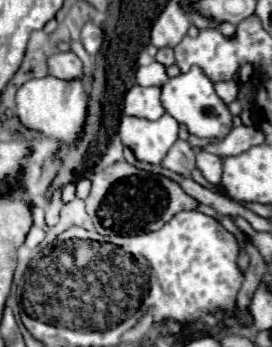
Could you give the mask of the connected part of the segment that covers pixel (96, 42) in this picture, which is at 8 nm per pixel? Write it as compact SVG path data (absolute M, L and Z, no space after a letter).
M88 22L88 24L82 28L80 42L82 42L82 46L86 48L86 52L88 52L90 56L94 56L94 54L98 52L98 48L102 46L102 30L100 30L100 26L94 26L92 22Z

